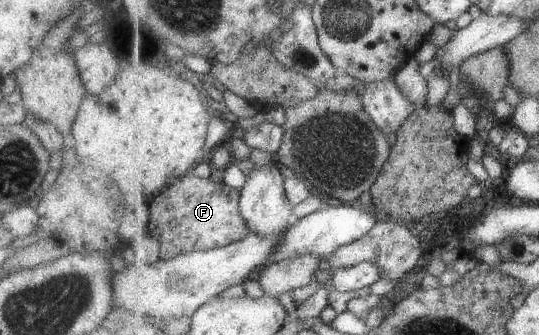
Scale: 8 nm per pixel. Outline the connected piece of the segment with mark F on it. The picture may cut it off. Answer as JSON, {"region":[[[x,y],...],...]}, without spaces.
{"region":[[[187,175],[149,199],[148,232],[160,240],[160,258],[169,260],[181,253],[206,251],[244,240],[251,232],[240,209],[242,190]]]}

